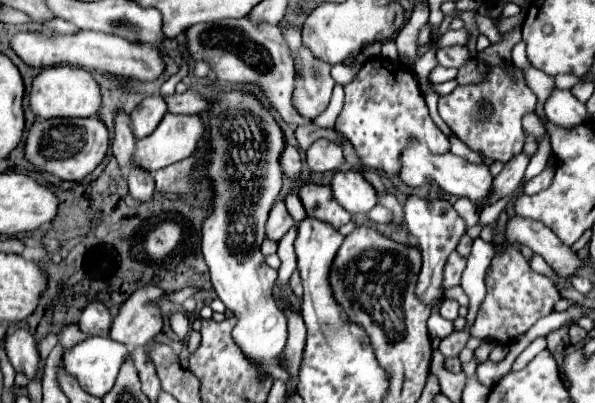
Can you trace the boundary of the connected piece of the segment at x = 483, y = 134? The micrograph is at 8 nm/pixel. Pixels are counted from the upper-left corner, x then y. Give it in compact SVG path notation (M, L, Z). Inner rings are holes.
M490 68L488 78L478 86L458 86L452 94L442 96L438 101L438 112L442 120L448 124L456 136L470 146L472 152L482 154L488 162L508 162L516 152L524 146L524 130L522 130L522 116L536 108L536 96L526 86L520 68L502 70ZM490 104L492 112L486 122L480 122L480 106Z

